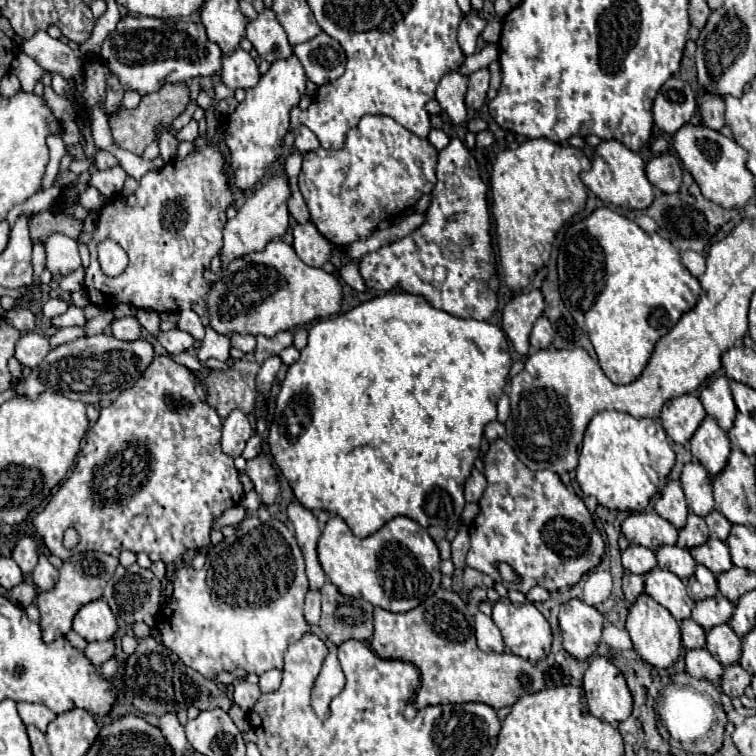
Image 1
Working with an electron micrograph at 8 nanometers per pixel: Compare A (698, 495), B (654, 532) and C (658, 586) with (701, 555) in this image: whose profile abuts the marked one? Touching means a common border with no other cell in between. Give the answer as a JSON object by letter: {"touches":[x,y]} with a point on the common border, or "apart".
{"A":"apart","B":"apart","C":"apart"}

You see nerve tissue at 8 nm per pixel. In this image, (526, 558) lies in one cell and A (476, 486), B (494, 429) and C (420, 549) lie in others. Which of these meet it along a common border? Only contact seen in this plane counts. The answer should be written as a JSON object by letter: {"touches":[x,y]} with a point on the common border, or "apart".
{"A":{"touches":[484,486]},"B":{"touches":[497,438]},"C":"apart"}

